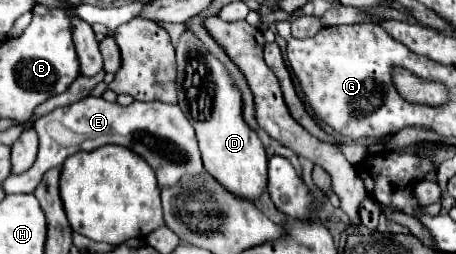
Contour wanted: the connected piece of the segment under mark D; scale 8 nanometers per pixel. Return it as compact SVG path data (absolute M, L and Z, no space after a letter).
M185 30L179 36L179 42L175 46L175 56L177 56L179 106L183 114L187 116L187 120L191 122L191 126L195 128L205 170L211 172L211 176L215 176L225 188L231 188L233 192L237 192L237 196L243 196L247 200L257 200L267 190L267 152L259 136L243 120L241 92L235 86L229 70L203 46L203 42L191 30Z

